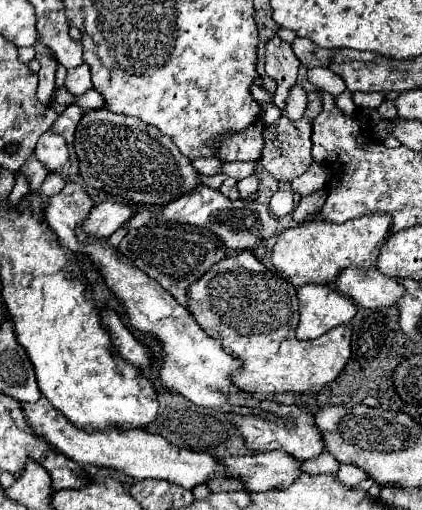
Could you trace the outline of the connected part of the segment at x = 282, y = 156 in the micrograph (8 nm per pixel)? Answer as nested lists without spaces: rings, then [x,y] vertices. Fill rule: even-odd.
[[[309,90],[307,94],[307,110],[305,114],[299,118],[299,120],[289,120],[287,116],[281,116],[279,120],[275,120],[273,124],[265,126],[263,128],[263,154],[261,154],[261,164],[277,178],[277,180],[283,180],[283,182],[291,182],[293,178],[305,174],[311,164],[313,164],[313,158],[311,158],[311,124],[313,119],[321,112],[321,96],[317,94],[317,90]]]

